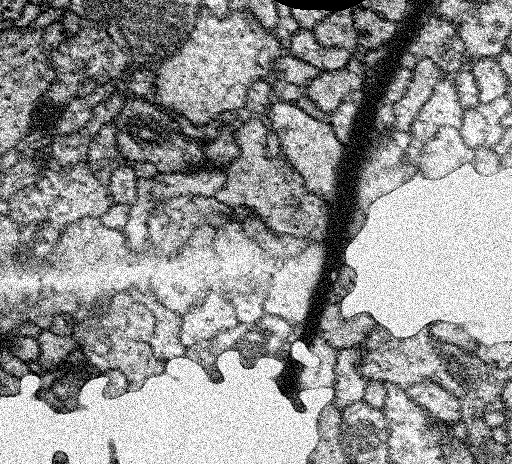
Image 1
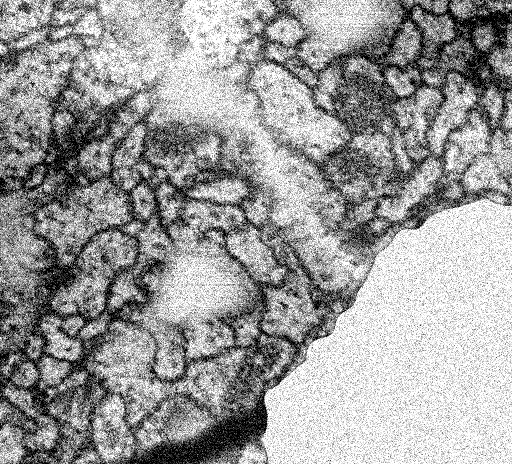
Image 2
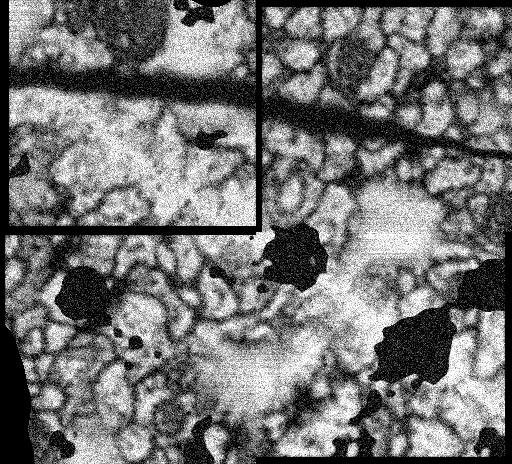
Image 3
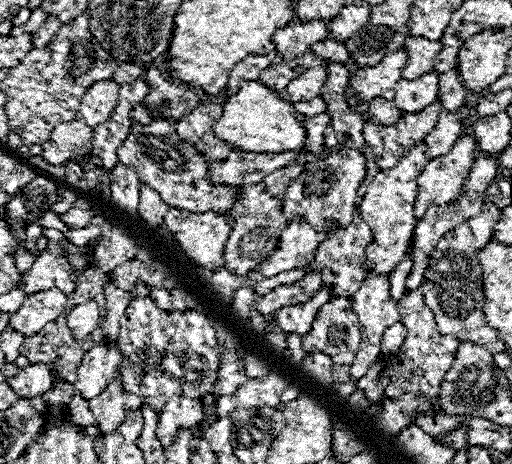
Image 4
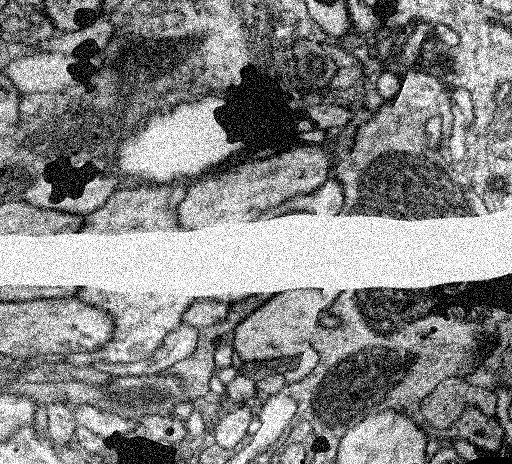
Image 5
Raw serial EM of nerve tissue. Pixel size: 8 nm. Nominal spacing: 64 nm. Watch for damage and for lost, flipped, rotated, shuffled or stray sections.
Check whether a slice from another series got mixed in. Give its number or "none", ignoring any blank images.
5

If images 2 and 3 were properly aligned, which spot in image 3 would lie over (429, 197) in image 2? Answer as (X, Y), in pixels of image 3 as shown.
(407, 162)

